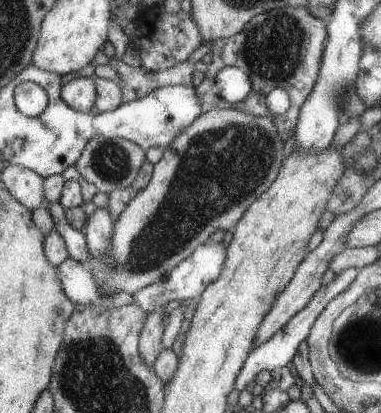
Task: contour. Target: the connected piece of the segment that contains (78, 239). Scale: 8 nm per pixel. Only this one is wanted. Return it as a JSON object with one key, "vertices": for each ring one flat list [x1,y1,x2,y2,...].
{"vertices":[[57,203,45,205,53,219,55,228,60,232,64,240,68,256,74,261,85,263,89,258,86,240,80,231,75,230,66,219,64,208]]}

